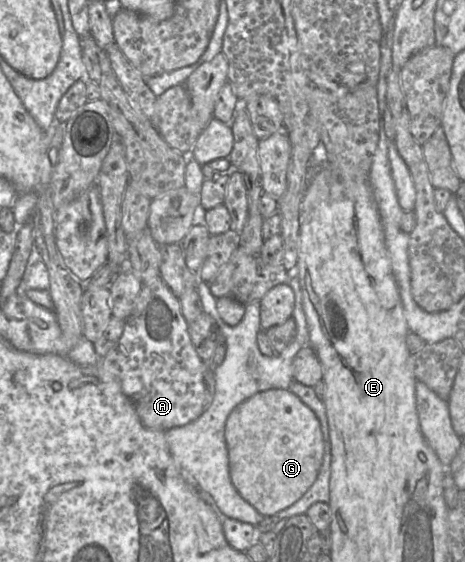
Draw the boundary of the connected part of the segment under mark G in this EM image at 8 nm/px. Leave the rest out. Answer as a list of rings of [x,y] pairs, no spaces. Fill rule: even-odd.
[[[269,389],[257,393],[250,397],[249,399],[242,402],[238,405],[227,418],[225,424],[225,441],[228,450],[229,456],[229,484],[230,485],[219,485],[219,483],[215,482],[213,478],[206,481],[209,484],[206,486],[201,486],[199,494],[200,496],[210,505],[214,506],[214,501],[212,497],[209,495],[212,491],[224,491],[225,493],[237,493],[237,491],[245,497],[246,501],[249,503],[251,507],[267,507],[267,506],[291,506],[296,501],[298,501],[312,486],[315,482],[318,473],[320,471],[323,456],[324,456],[324,440],[321,431],[320,422],[315,415],[315,413],[306,406],[298,396],[296,396],[292,391],[289,389]]]

